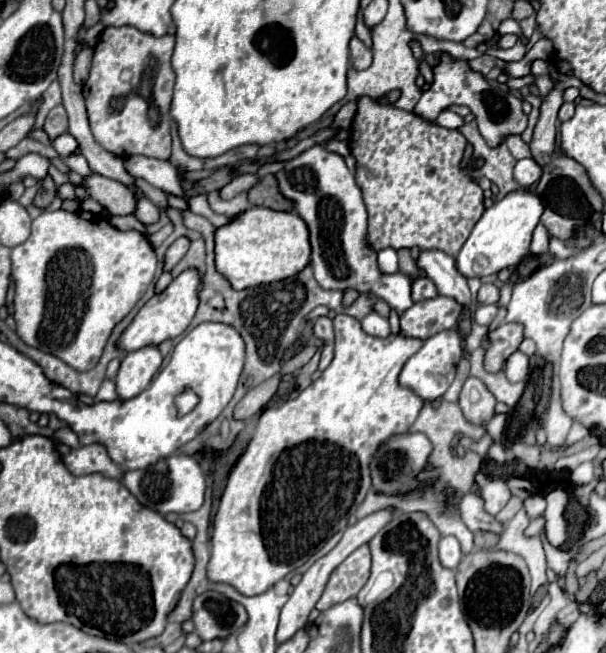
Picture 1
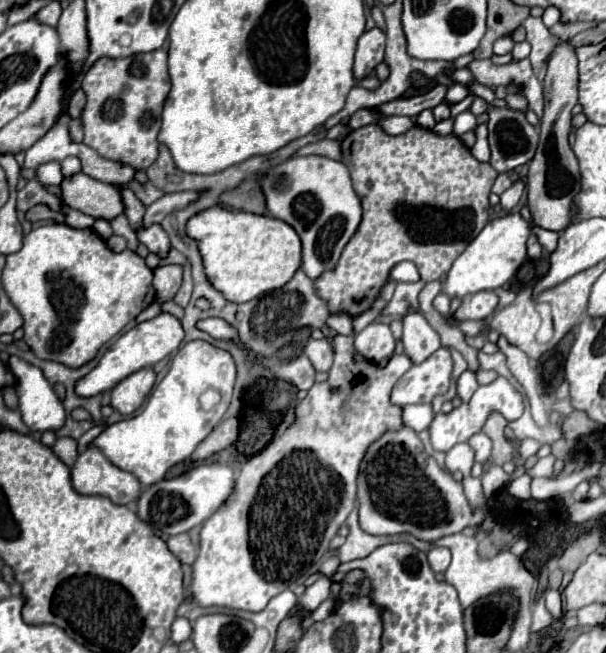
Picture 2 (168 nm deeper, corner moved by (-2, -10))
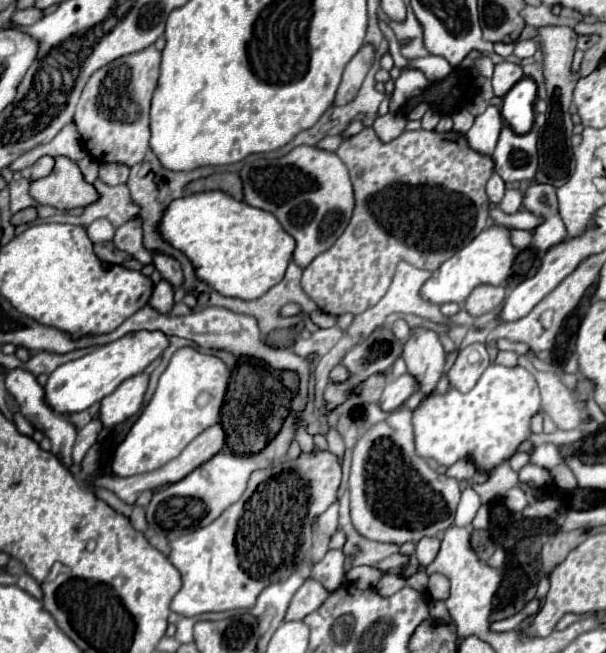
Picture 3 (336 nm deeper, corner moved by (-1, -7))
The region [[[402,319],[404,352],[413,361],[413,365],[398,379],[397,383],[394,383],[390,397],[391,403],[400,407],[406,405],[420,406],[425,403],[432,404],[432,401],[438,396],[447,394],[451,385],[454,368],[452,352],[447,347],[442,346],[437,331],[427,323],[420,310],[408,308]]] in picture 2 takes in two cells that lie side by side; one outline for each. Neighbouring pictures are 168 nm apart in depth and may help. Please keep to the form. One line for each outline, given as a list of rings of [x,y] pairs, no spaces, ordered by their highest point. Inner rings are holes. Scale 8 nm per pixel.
[[[408,308],[402,319],[404,352],[413,361],[413,364],[422,363],[442,346],[439,335],[427,323],[420,310]]]
[[[445,346],[437,348],[422,363],[413,364],[405,374],[394,383],[391,403],[406,405],[432,404],[438,396],[447,394],[453,373],[452,352]]]

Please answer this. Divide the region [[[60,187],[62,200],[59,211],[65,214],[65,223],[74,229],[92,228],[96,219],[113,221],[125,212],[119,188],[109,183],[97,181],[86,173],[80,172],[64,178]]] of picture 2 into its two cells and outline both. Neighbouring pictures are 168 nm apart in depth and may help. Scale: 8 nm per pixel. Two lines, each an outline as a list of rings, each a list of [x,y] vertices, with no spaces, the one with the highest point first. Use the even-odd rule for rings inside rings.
[[[76,173],[61,183],[62,202],[96,219],[113,219],[125,212],[118,187],[97,181],[86,173]]]
[[[60,202],[59,211],[65,214],[65,223],[69,225],[69,227],[73,227],[74,229],[93,227],[95,221],[93,217],[85,215],[85,213],[81,213],[81,211],[76,211],[76,209],[72,209],[72,207],[69,207],[65,202]]]

